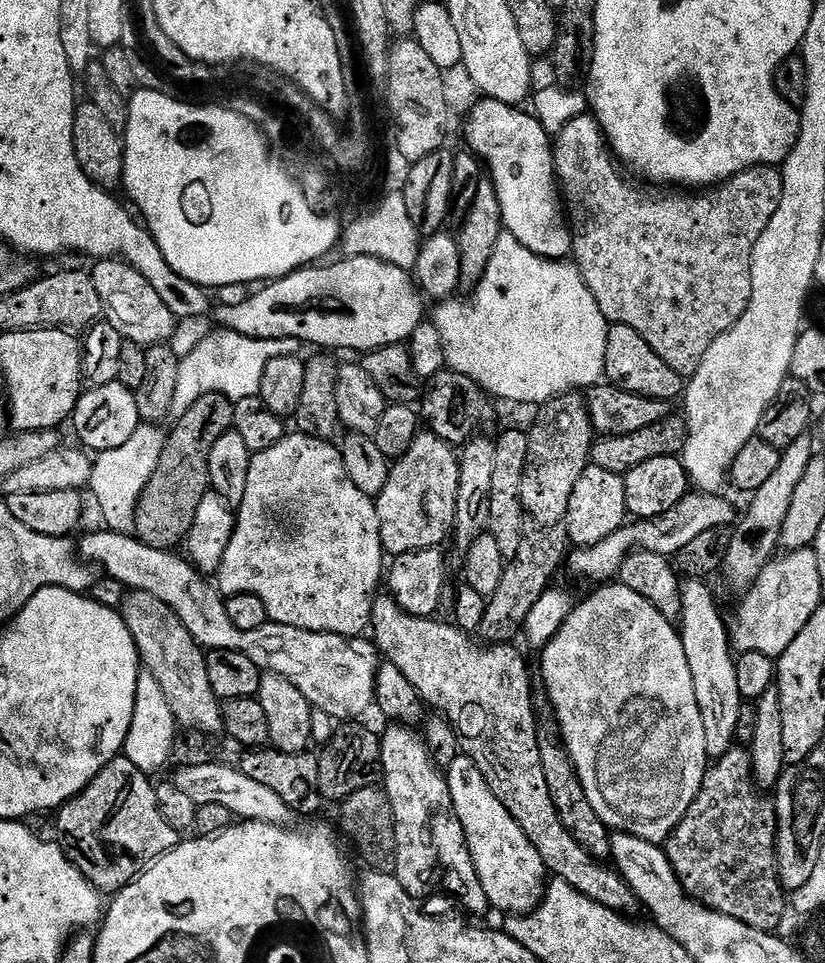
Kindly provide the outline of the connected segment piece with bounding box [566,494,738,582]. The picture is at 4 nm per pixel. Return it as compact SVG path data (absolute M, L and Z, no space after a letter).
M689 494L682 502L678 502L678 506L666 510L666 514L658 518L625 523L623 528L610 534L608 538L602 538L602 542L589 548L576 548L567 557L566 568L584 580L608 582L619 573L622 562L631 552L643 550L669 558L675 557L682 546L686 546L693 538L698 538L698 534L715 528L728 528L737 519L738 512L732 509L730 501L723 500L722 497L720 494Z

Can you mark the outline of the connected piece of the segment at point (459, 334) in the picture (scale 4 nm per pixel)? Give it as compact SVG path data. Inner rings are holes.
M506 230L498 238L490 266L486 266L486 274L471 296L469 304L437 303L436 313L430 316L442 338L444 363L451 371L470 377L495 399L497 396L500 400L533 406L566 392L587 390L601 383L610 325L602 310L598 310L598 302L594 302L594 294L590 294L575 263L536 256Z

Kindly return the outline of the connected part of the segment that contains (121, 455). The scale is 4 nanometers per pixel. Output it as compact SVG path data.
M142 422L123 446L106 450L95 457L90 491L108 523L105 524L107 531L131 533L135 529L140 495L142 490L146 490L146 482L150 482L164 449L166 432L160 428L163 427L152 422Z

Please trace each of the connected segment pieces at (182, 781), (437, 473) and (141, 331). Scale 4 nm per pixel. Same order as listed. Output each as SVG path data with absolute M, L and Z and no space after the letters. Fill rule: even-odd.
M218 760L210 763L202 763L199 766L186 766L177 769L172 776L172 783L178 786L178 790L184 791L193 799L197 807L202 805L220 805L226 807L240 820L260 821L263 824L291 827L296 819L296 813L286 806L285 802L267 789L260 782L255 782L239 767L228 765Z
M430 430L420 431L410 450L389 467L386 486L375 497L382 546L389 557L440 548L443 540L453 535L459 473L460 461L453 445Z
M119 258L96 260L93 265L90 275L94 290L98 290L98 298L102 298L107 323L112 324L124 340L135 344L151 346L168 342L175 332L177 319L170 314L166 302L158 298L154 286L150 286L138 270Z

